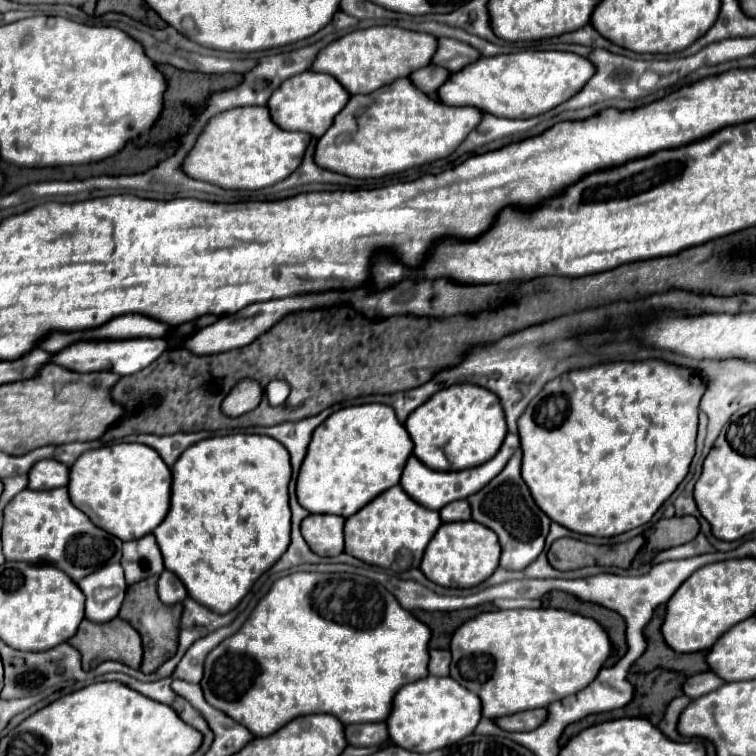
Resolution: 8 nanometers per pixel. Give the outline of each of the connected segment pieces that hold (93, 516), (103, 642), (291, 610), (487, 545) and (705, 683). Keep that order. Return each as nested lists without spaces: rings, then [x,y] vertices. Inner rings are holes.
[[[116,443],[86,451],[70,467],[70,499],[94,525],[122,541],[140,539],[152,533],[170,509],[172,471],[148,445]]]
[[[116,617],[108,623],[92,623],[88,619],[84,619],[80,623],[80,629],[78,633],[68,641],[72,647],[76,647],[82,655],[82,667],[84,671],[90,671],[90,663],[92,667],[102,663],[102,661],[108,661],[108,659],[114,659],[114,661],[120,661],[132,669],[140,669],[140,663],[142,663],[142,639],[138,635],[138,631],[124,619]],[[92,653],[92,655],[90,655]]]
[[[292,573],[292,575],[278,579],[272,585],[272,589],[262,597],[262,601],[252,611],[252,615],[242,625],[242,629],[236,635],[224,639],[208,655],[208,659],[204,663],[204,679],[200,685],[202,685],[206,701],[210,705],[214,705],[216,709],[230,715],[234,721],[248,727],[254,733],[254,737],[268,737],[268,735],[276,733],[278,729],[282,729],[288,721],[302,717],[302,715],[312,715],[312,713],[330,713],[330,715],[338,717],[344,725],[386,721],[390,711],[392,711],[392,699],[398,693],[398,689],[408,685],[410,681],[418,681],[418,679],[428,677],[430,637],[432,637],[432,631],[428,629],[428,625],[424,625],[412,613],[408,613],[404,607],[400,607],[400,603],[396,601],[396,597],[392,597],[392,593],[388,593],[388,589],[384,589],[378,583],[372,583],[366,577],[344,575],[344,573]]]
[[[456,521],[456,523],[442,523],[432,541],[426,547],[424,559],[420,563],[422,573],[442,585],[454,589],[470,589],[486,581],[494,569],[498,567],[500,559],[500,545],[496,533],[476,521]]]
[[[706,671],[706,673],[698,673],[694,677],[690,677],[686,683],[684,683],[684,695],[688,695],[690,699],[698,699],[706,693],[712,693],[716,691],[718,687],[724,685],[724,679],[718,677],[716,673],[712,671]]]

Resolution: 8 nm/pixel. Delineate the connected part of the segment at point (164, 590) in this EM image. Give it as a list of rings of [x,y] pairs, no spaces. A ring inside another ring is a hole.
[[[164,571],[164,573],[160,575],[158,595],[160,595],[160,601],[166,603],[166,605],[182,603],[182,601],[188,597],[184,583],[182,583],[174,573],[170,573],[170,571]]]

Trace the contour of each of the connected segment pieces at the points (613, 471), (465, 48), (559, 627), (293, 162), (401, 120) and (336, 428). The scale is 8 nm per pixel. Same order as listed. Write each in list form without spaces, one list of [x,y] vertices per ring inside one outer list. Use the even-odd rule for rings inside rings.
[[[658,359],[594,365],[550,381],[518,421],[524,453],[522,477],[534,501],[552,521],[582,535],[614,537],[648,523],[688,475],[702,393],[702,375]]]
[[[444,37],[444,39],[438,39],[438,51],[436,51],[432,63],[456,73],[456,71],[462,71],[464,67],[468,67],[470,63],[478,61],[480,57],[482,57],[480,51],[476,51],[472,45]]]
[[[562,609],[490,611],[456,629],[450,643],[450,677],[482,699],[482,717],[498,719],[548,707],[586,689],[610,657],[612,641],[604,627]]]
[[[240,107],[216,115],[206,125],[200,141],[184,161],[184,171],[192,179],[202,179],[224,189],[254,191],[290,177],[300,167],[308,143],[308,133],[276,127],[266,107]]]
[[[402,77],[370,95],[352,95],[348,105],[336,115],[332,127],[318,139],[314,161],[322,169],[348,177],[384,177],[448,157],[480,121],[480,109],[450,107],[434,101],[410,77]]]
[[[368,403],[338,409],[324,425],[318,425],[312,435],[308,457],[296,483],[298,503],[310,513],[350,517],[384,489],[398,485],[412,449],[414,443],[392,407]]]

